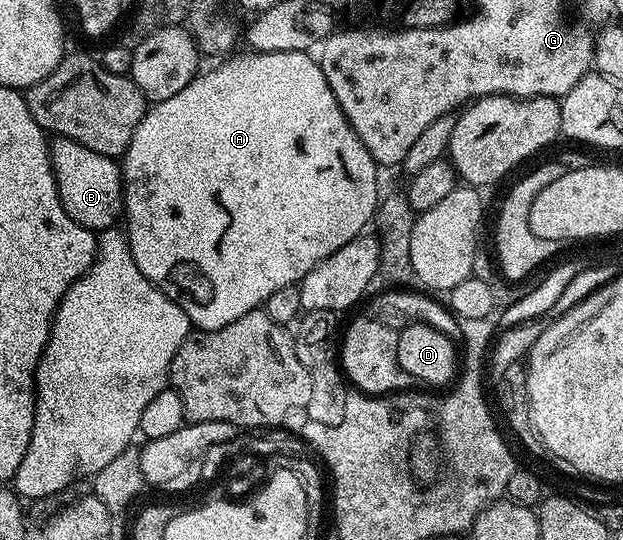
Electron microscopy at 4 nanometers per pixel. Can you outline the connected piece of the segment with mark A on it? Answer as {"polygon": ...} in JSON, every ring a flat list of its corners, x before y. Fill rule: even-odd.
{"polygon":[[243,50,240,56,235,55,230,55,227,58,229,60,224,59,222,62,219,62,224,62,224,64,219,64,216,68,209,69,208,72,206,70,200,71,191,79,189,86,185,86,185,90,180,90,178,94,173,94,173,98,165,98,165,102,161,102,160,104,151,104,147,109,147,113,141,118,137,130,133,130,133,138,129,142,129,146,123,151,121,157,121,171,123,173,123,216,125,217,125,224,127,220,125,231,127,233,129,246,133,250,133,262,137,262,137,270,141,270,141,274,145,274,145,278,149,278,151,284,154,284,156,288,160,288,173,302,177,302,177,306,181,306,181,310,185,310,185,314,191,319,191,323,196,329,205,332,221,330,225,326,229,326,229,322,237,322,237,318,262,309,267,303,269,294,273,294,275,291,281,290,290,284,298,285,299,281,305,278,305,274,309,274,309,270,313,270,313,266,317,266,322,260,329,258,329,254,341,250,341,246,345,246,359,236,364,235,366,228,363,227,366,224,370,225,374,221,381,199,381,191,379,192,380,169,377,167,374,158,369,154,369,150,365,150,365,142,361,142,361,138,357,138,353,126,349,126,349,122,345,118,345,114,341,110,341,106,337,102,333,90,329,90,329,82,321,70,318,59,310,51,253,52]]}

